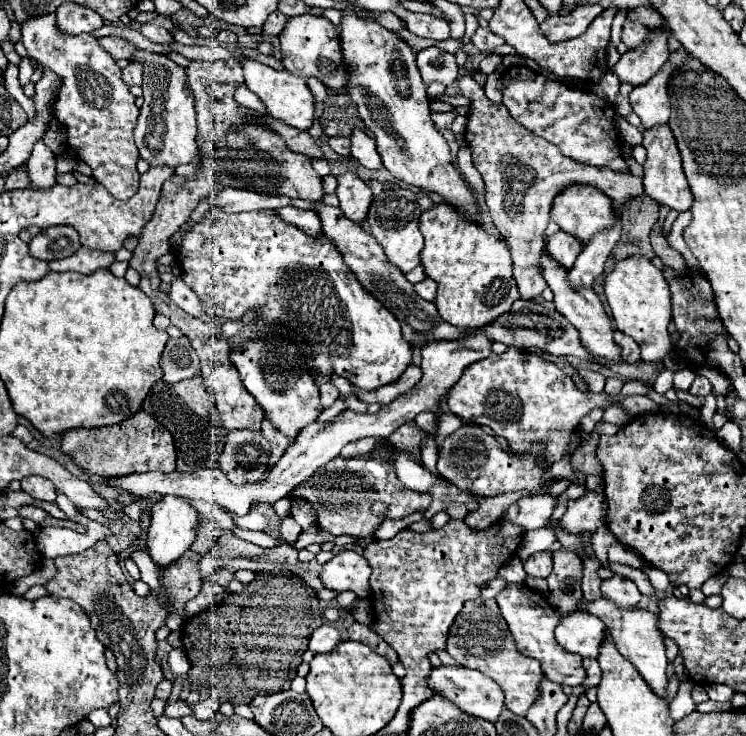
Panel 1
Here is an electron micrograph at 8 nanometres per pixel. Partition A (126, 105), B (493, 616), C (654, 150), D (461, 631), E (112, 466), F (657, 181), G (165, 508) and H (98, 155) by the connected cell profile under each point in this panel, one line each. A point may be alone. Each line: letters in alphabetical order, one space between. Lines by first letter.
A H
B D
C F
E
G

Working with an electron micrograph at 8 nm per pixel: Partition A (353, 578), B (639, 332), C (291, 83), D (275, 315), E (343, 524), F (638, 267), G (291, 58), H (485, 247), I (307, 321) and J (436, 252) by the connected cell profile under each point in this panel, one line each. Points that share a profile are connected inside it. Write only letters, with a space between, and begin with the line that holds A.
A
B F
C
D I
E
G
H J

